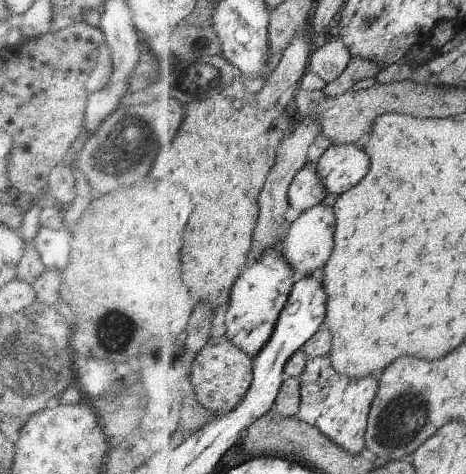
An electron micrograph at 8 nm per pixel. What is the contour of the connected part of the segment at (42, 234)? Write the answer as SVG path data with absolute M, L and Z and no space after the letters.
M40 226L32 243L36 246L36 250L40 252L42 263L48 268L61 270L68 263L72 240L72 234L64 226L59 229Z

